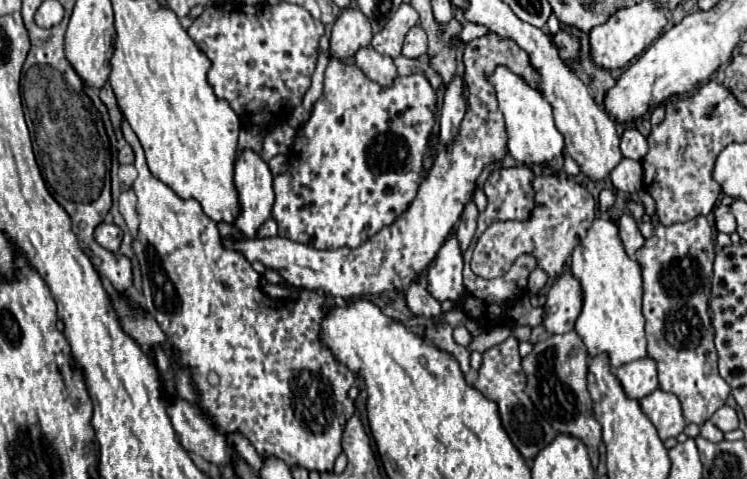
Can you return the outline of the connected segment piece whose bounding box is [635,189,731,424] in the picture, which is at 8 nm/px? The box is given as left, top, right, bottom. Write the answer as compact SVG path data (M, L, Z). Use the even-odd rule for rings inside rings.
M641 189L639 199L645 208L645 213L651 216L654 226L653 236L645 240L643 248L637 250L637 262L641 266L643 274L643 316L647 320L645 332L647 332L647 352L649 358L657 362L659 372L659 388L663 392L675 394L681 402L683 416L687 422L703 424L709 420L709 416L721 408L731 392L729 384L719 376L717 372L717 352L713 346L713 326L709 318L709 292L711 292L711 272L713 272L713 258L715 258L715 242L713 242L713 230L705 216L697 216L683 224L673 226L661 226L654 219L655 201L645 189ZM689 304L693 316L689 318Z

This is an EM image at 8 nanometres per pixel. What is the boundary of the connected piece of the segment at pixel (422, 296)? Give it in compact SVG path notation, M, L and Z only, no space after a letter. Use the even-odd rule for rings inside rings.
M415 280L407 288L407 306L409 306L409 310L415 316L423 316L423 318L437 318L437 316L441 316L439 302L429 296L429 292L425 290L425 286L419 280Z

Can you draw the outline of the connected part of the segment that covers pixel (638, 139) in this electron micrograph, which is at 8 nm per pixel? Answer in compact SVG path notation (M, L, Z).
M627 128L621 136L621 154L631 160L643 160L647 154L647 138L639 130Z

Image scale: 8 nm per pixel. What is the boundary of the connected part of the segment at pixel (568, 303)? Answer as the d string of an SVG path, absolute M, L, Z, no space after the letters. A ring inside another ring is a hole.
M571 272L561 274L553 282L553 286L547 294L547 302L545 302L543 324L545 324L547 332L565 334L569 330L573 330L575 320L581 314L581 308L583 308L581 282Z

